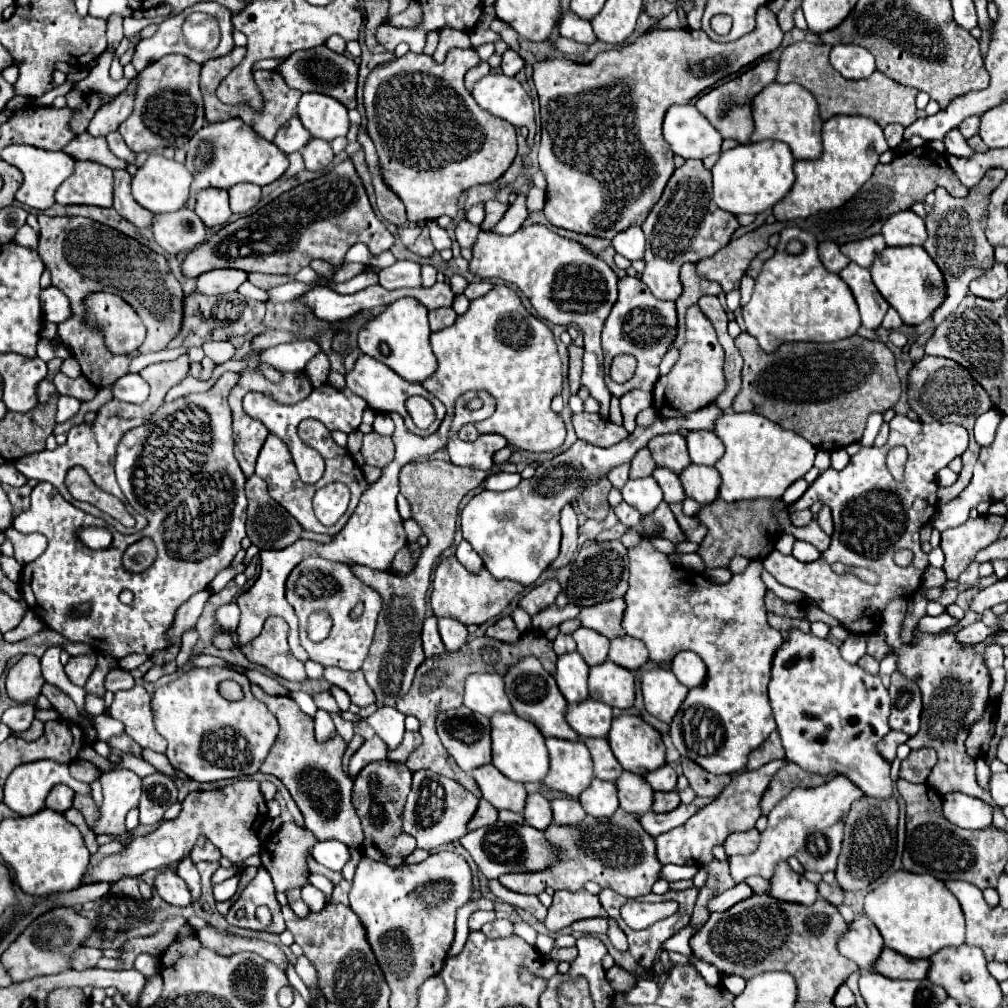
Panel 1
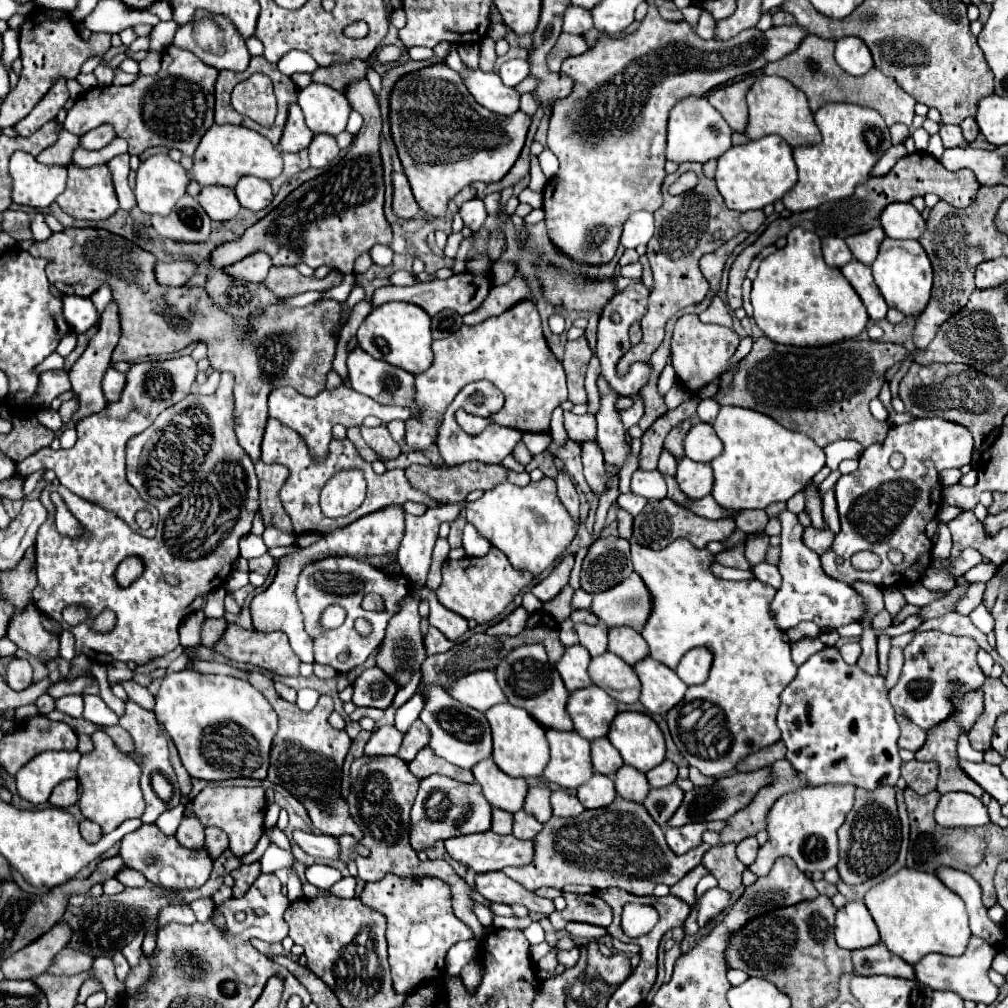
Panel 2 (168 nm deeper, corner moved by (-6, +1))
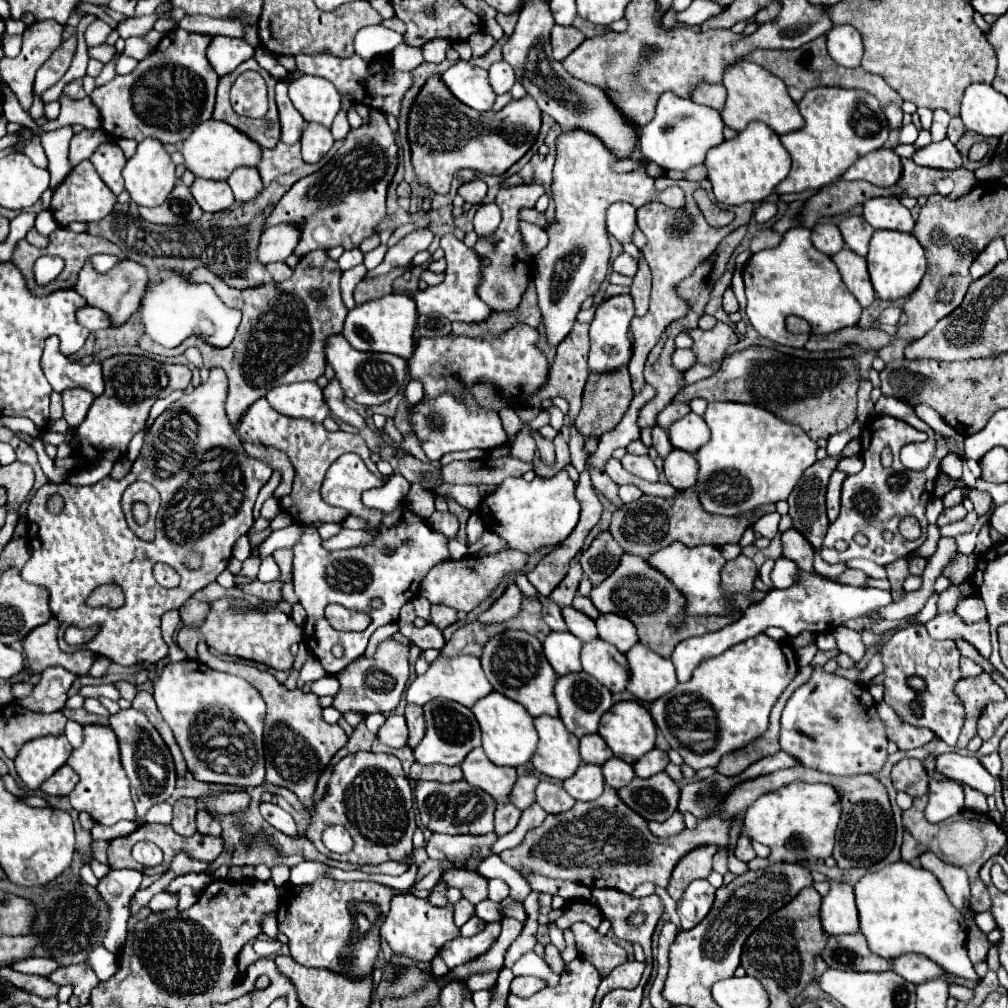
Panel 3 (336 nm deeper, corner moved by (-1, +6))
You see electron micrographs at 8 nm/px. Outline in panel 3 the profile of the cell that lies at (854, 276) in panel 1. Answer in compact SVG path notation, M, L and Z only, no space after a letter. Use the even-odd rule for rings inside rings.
M849 248L839 250L839 254L831 258L837 264L849 292L859 300L863 308L867 308L875 300L875 292L867 274L867 260Z

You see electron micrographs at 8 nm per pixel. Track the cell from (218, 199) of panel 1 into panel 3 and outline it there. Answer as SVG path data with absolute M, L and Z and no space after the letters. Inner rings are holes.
M195 178L195 182L191 184L191 194L203 212L221 212L235 202L229 184L217 180Z

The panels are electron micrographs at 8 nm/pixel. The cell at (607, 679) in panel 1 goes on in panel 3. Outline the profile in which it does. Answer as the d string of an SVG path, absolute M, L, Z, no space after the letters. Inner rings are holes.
M595 638L581 648L583 670L595 676L611 692L621 692L627 686L629 666L625 654L621 654L613 644Z

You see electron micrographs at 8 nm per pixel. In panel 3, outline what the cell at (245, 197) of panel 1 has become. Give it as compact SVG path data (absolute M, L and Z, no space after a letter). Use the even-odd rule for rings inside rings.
M249 166L235 168L231 172L231 190L237 200L255 198L263 190L263 182L257 168L249 168Z

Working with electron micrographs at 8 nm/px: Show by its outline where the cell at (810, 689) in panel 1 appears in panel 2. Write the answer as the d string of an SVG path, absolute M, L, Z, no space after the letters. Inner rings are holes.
M824 647L798 667L796 677L780 693L778 727L786 745L786 759L796 767L810 785L854 785L876 791L884 785L896 785L902 759L898 755L898 723L888 699L886 679L868 675L858 665L848 665L836 647Z

